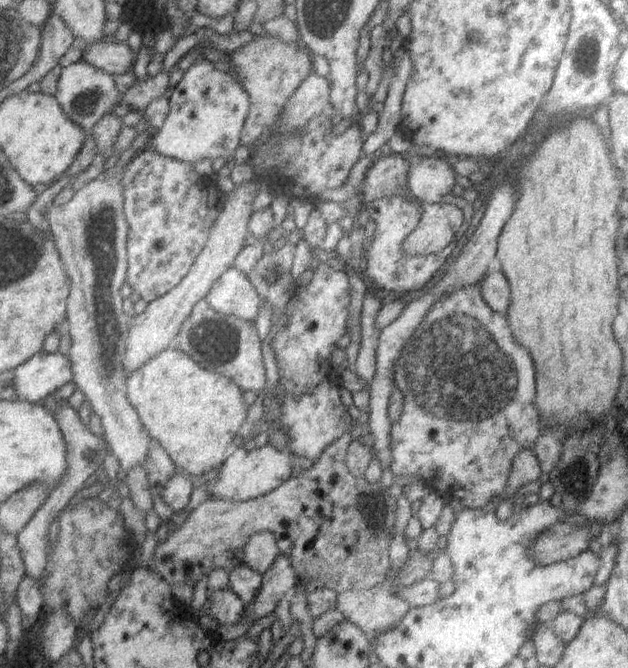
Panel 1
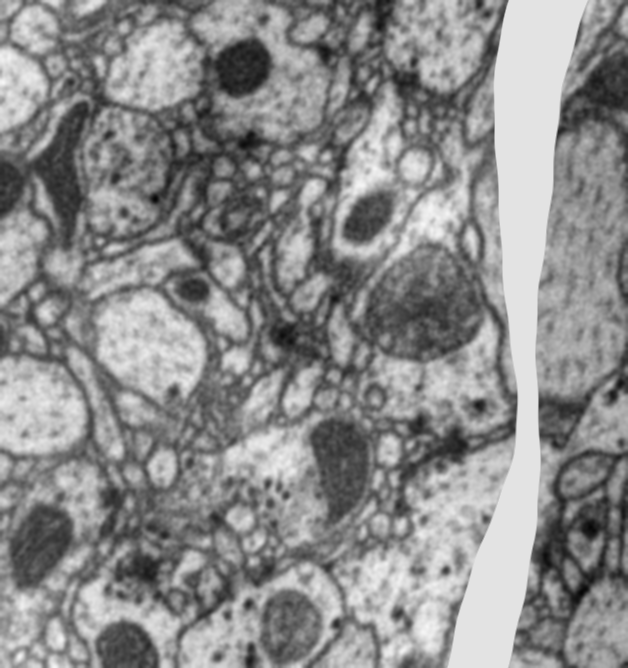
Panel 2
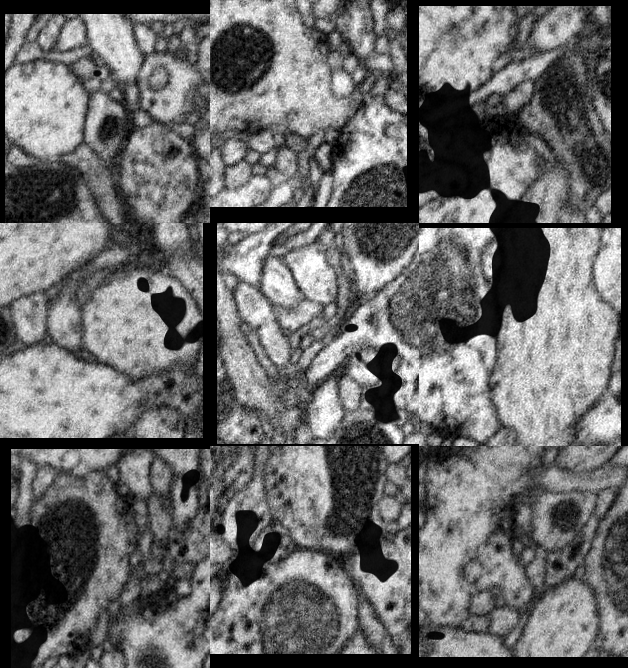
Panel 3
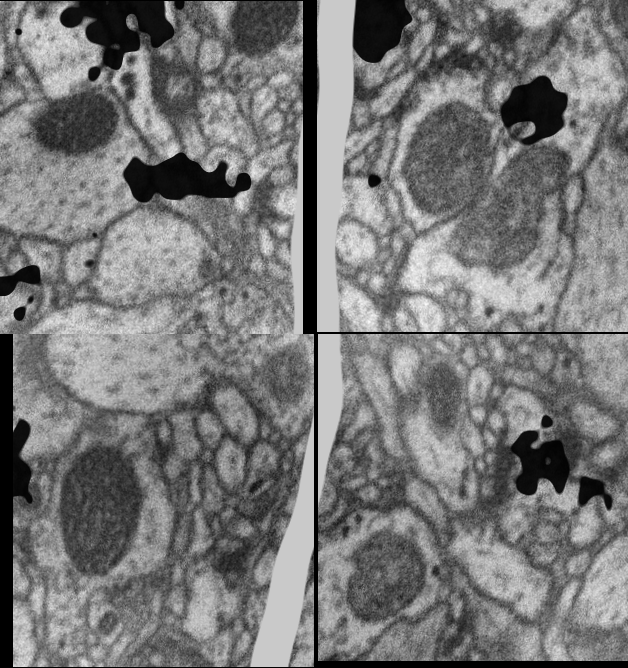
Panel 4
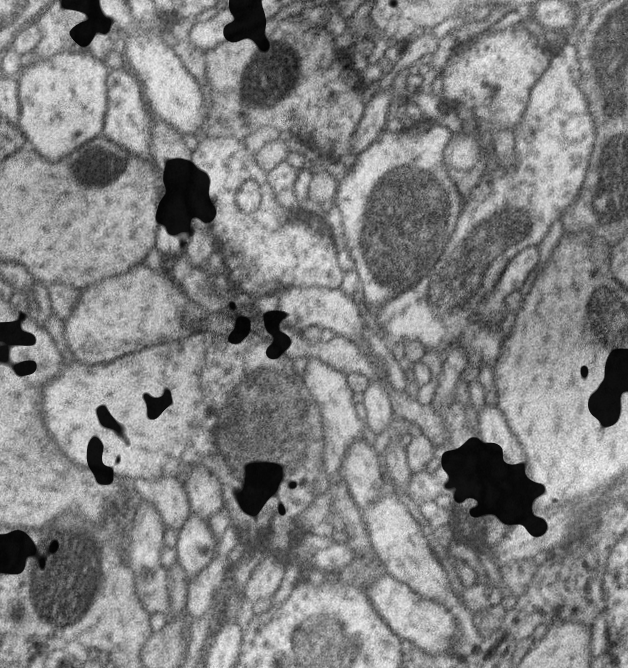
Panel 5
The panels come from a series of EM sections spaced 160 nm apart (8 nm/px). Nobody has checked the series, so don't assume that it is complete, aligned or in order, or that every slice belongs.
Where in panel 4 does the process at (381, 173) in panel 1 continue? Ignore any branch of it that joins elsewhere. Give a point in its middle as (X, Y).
(274, 13)

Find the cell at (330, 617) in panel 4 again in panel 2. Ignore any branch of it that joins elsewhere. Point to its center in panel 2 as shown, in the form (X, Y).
(267, 630)

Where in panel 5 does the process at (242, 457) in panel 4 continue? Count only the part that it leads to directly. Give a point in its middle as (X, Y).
(196, 547)

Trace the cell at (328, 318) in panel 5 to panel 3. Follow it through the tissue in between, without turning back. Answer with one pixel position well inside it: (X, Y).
(277, 283)

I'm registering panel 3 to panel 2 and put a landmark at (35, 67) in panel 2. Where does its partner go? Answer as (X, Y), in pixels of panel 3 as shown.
(70, 84)

